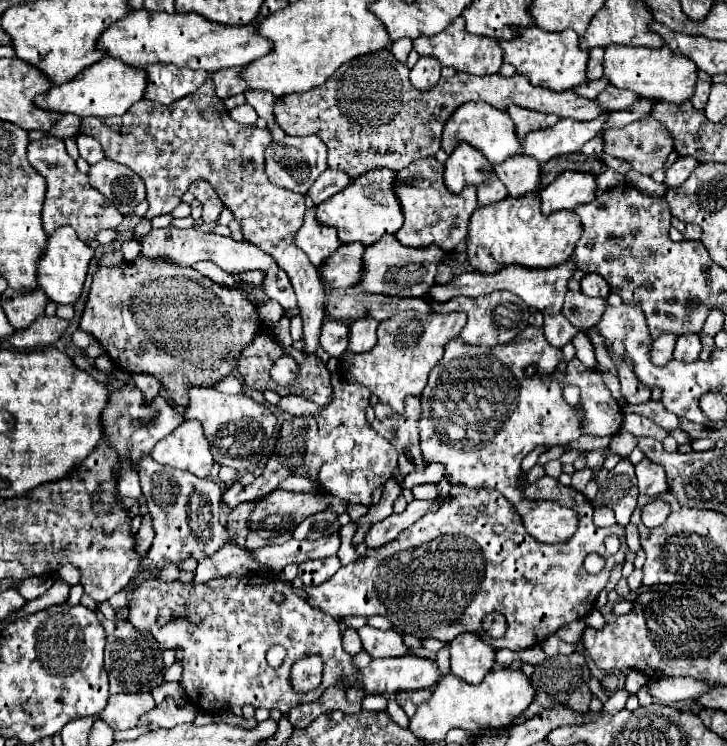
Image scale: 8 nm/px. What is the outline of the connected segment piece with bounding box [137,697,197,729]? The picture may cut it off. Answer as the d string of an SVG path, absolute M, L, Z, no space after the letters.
M167 697L167 699L165 699L157 709L153 709L149 715L142 715L137 726L151 724L165 727L165 729L171 729L171 727L181 725L181 723L193 723L195 715L197 715L197 709L195 709L195 707L177 709L175 701L173 701L171 697Z

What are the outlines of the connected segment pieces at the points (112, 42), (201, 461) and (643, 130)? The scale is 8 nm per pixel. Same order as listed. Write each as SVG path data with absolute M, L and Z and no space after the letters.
M147 9L131 11L111 27L107 27L97 39L97 47L113 57L121 59L125 65L141 69L149 63L171 63L177 67L203 69L215 73L229 67L247 67L253 59L267 55L271 51L269 39L257 35L255 21L249 27L217 27L201 15L181 15L181 13L151 13Z
M185 421L165 439L161 439L153 447L151 455L161 465L191 471L201 479L209 477L209 471L215 463L199 421Z
M647 117L637 123L627 125L627 127L621 127L621 129L607 129L603 133L603 151L617 159L627 161L633 171L651 175L653 171L657 171L665 165L669 153L673 151L673 139L669 139L669 131L665 131L665 127L661 123L657 123L657 119Z

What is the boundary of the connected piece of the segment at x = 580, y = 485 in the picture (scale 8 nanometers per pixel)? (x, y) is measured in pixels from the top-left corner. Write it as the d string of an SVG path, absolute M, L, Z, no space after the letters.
M585 467L585 469L581 469L581 471L575 471L571 485L573 485L577 491L583 491L583 489L587 487L587 483L591 481L591 477L593 477L593 471L591 471L589 467Z

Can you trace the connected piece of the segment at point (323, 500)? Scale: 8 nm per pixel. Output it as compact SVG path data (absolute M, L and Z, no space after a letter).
M277 489L267 495L265 501L255 505L247 525L263 539L277 537L283 533L291 533L309 515L325 511L329 503L331 497L323 489L311 489L301 493Z

